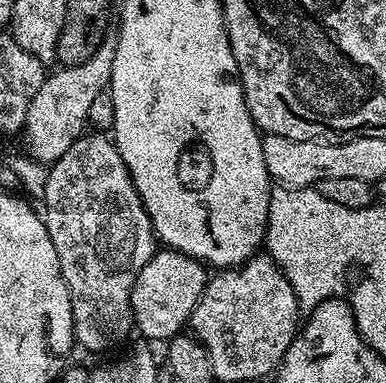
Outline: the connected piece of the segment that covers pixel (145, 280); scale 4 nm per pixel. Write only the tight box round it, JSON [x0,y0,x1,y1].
[130,250,210,342]

